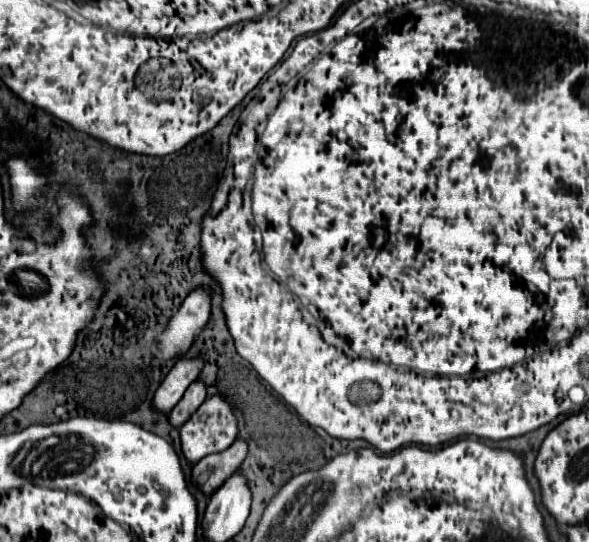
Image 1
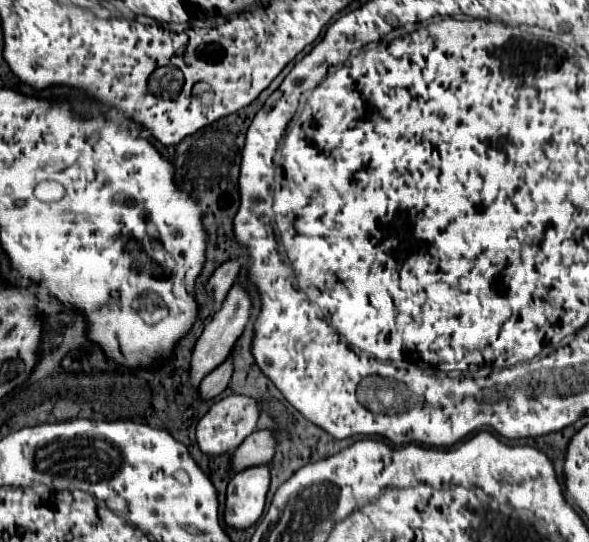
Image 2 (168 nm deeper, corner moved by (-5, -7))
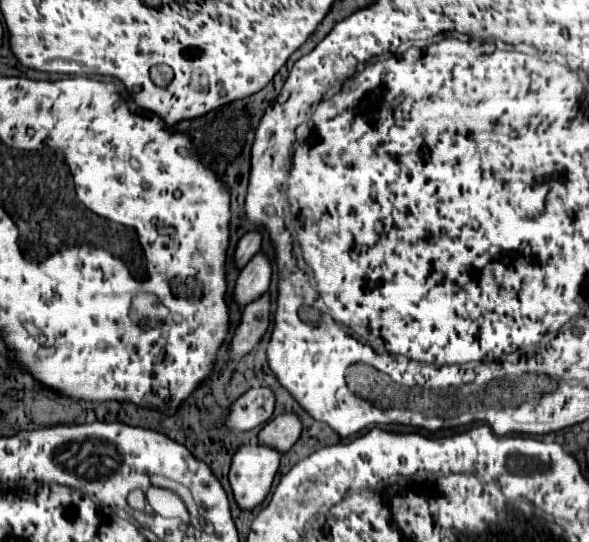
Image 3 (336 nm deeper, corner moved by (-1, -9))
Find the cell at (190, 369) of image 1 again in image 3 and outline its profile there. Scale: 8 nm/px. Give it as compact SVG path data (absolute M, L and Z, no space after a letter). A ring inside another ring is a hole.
M255 255L239 273L233 289L233 301L237 307L247 307L251 301L259 299L271 281L271 263L265 255Z

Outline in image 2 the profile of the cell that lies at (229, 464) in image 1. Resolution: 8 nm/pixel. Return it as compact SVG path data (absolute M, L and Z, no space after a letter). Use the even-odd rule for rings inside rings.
M257 429L233 453L233 461L231 461L233 471L261 465L261 463L269 463L275 455L275 447L277 447L275 433L267 431L267 429L263 429L263 431Z

